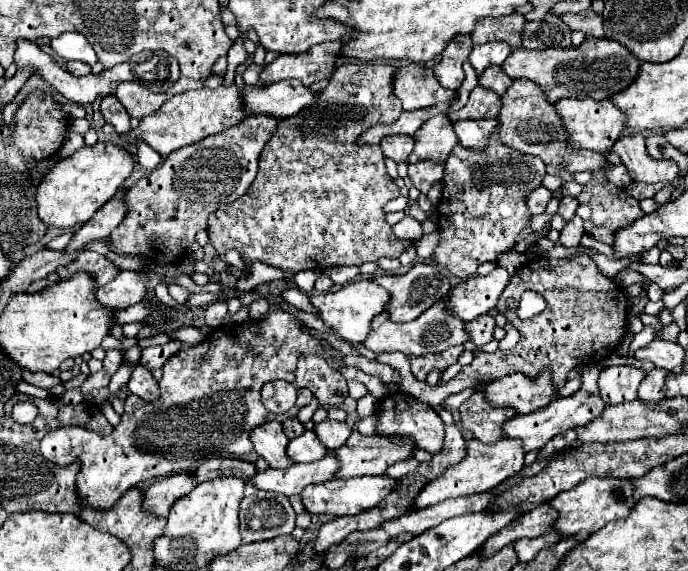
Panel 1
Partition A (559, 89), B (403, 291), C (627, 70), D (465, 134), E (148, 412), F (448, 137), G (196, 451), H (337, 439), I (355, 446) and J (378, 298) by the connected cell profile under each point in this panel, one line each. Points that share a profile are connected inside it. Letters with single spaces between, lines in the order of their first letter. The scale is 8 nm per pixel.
A C
B
D
E G
F
H
I
J

